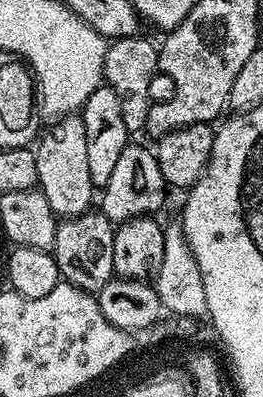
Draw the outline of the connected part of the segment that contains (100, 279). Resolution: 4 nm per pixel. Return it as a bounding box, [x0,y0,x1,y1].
[50,212,116,292]

